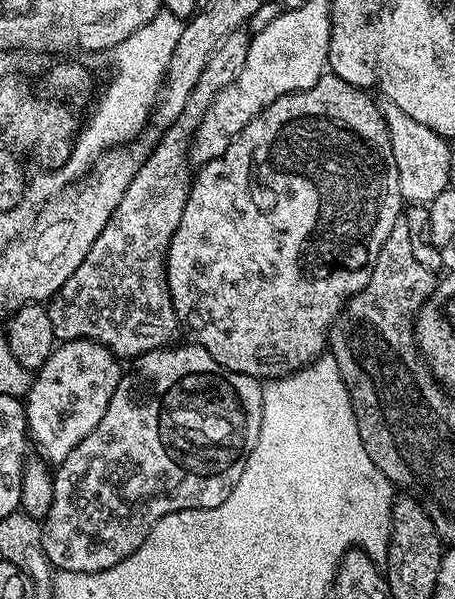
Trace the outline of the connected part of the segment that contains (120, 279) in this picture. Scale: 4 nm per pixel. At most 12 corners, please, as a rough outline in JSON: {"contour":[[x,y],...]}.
{"contour":[[227,35],[87,259],[48,302],[58,342],[118,359],[183,326],[165,253],[189,149],[251,40]]}

